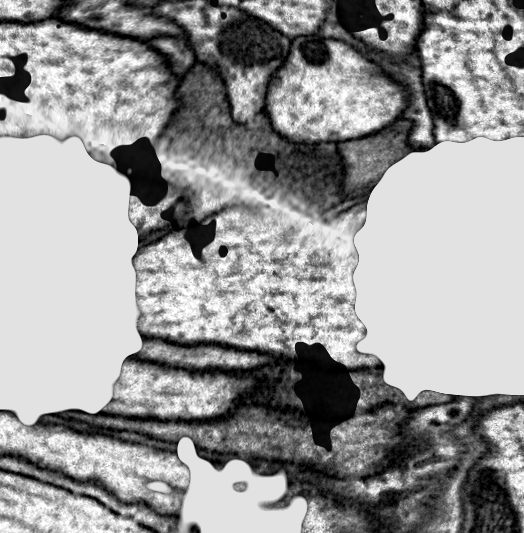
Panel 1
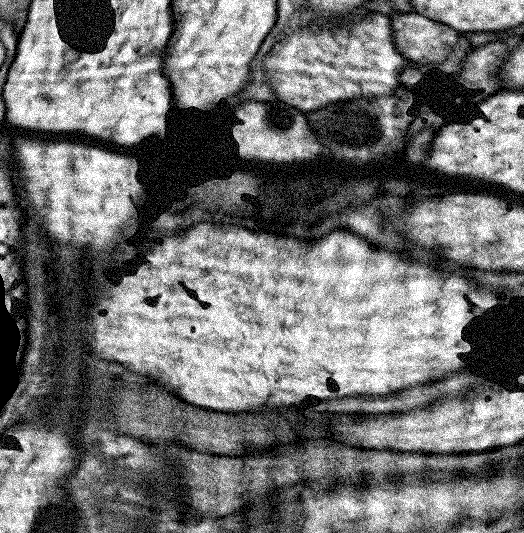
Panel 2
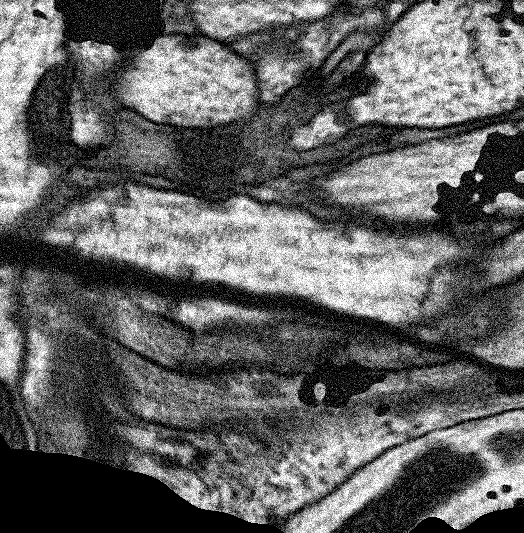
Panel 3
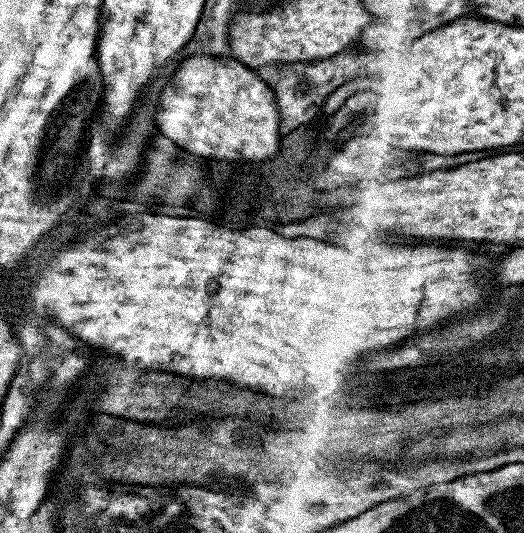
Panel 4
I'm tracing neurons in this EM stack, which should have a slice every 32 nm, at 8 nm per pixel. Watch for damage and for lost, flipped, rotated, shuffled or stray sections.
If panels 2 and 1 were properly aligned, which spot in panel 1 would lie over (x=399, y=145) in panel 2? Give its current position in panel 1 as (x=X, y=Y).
(x=200, y=55)

